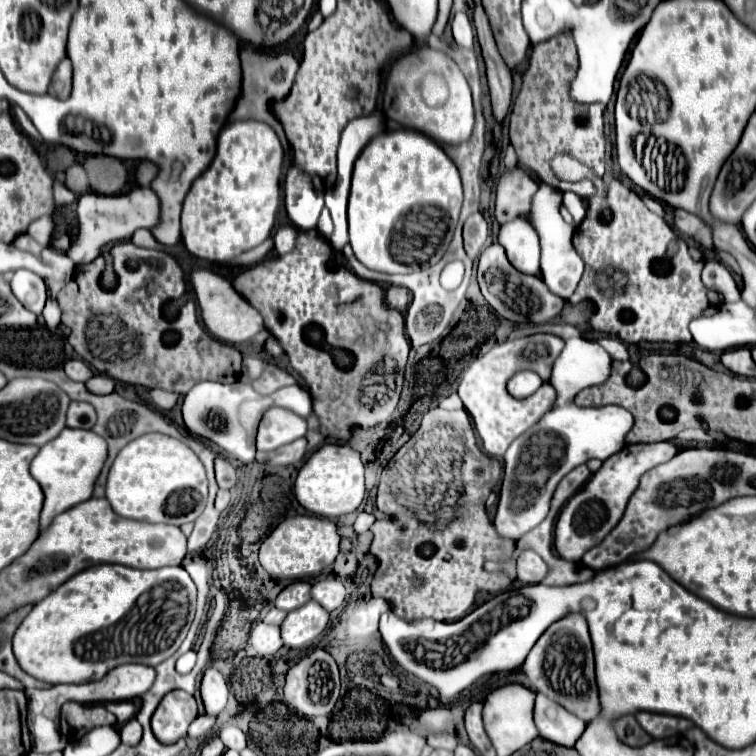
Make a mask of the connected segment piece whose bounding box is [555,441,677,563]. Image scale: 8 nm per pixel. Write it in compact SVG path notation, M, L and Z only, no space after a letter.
M671 441L647 443L647 445L639 443L639 445L627 445L625 449L603 461L601 469L591 475L587 485L579 493L575 493L575 497L571 497L567 505L561 509L561 515L555 525L555 549L559 557L563 557L565 561L579 563L585 551L599 545L605 539L605 535L619 523L629 497L639 485L639 477L645 471L669 461L675 453L677 447Z

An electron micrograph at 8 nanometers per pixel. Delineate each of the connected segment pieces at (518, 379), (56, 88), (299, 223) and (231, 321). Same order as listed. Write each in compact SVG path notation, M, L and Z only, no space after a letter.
M519 371L515 373L509 383L507 383L507 391L515 397L515 399L525 399L529 395L533 395L539 387L543 385L541 377L533 371Z
M67 57L59 63L59 67L53 75L49 93L57 99L67 99L71 95L71 61Z
M291 165L285 175L283 191L285 209L291 223L301 231L315 229L319 213L323 209L323 195L315 191L315 187L311 185L311 177L297 165Z
M193 269L191 273L191 283L197 293L199 309L201 309L201 319L207 327L207 331L219 339L221 343L227 345L241 345L247 343L253 335L257 335L263 329L263 317L259 315L257 309L253 309L233 287L227 279L221 275L209 271L209 269Z

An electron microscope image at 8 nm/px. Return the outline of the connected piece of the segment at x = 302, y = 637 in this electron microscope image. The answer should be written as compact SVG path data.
M309 601L285 617L281 625L281 639L291 649L307 649L325 631L327 623L329 613L317 601Z

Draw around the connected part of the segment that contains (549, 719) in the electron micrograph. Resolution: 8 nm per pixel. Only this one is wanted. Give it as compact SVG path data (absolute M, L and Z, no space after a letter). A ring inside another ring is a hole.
M537 693L535 725L543 739L563 747L573 747L587 727L585 721L581 721L543 693Z

